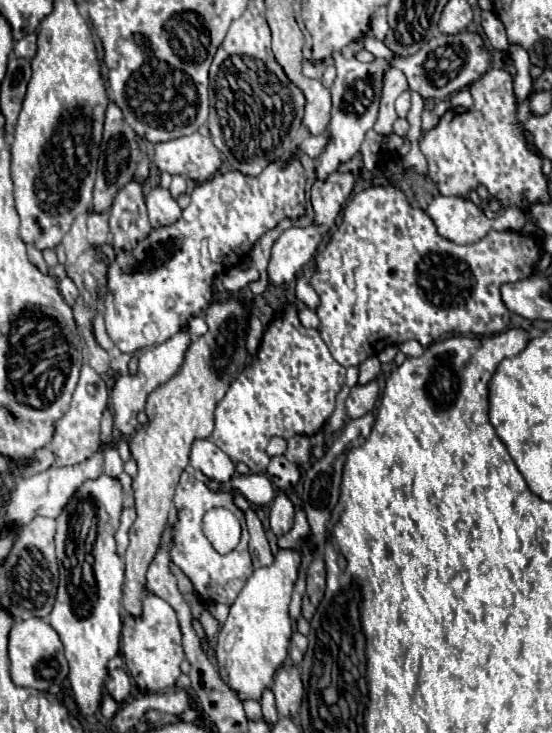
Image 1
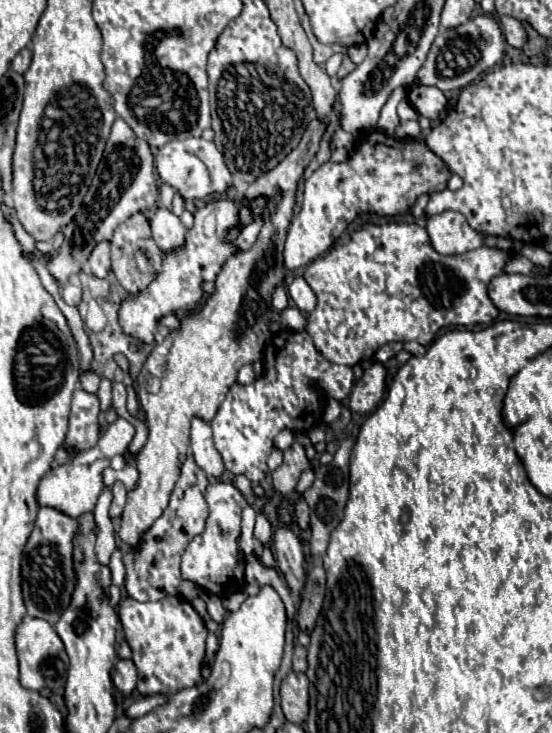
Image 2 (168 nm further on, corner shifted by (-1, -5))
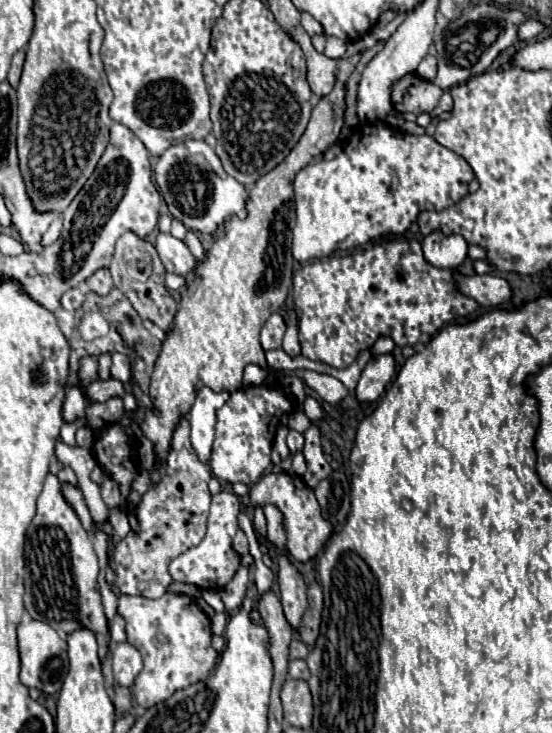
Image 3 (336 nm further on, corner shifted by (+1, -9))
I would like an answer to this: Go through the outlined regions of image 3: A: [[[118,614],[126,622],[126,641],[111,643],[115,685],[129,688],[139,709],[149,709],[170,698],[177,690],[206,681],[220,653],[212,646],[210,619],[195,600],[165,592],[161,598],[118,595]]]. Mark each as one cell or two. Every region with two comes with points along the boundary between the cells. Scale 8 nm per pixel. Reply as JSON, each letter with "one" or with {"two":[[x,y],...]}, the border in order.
{"A":{"two":[[126,641],[138,651],[142,659],[142,668],[134,678],[130,689]]}}

